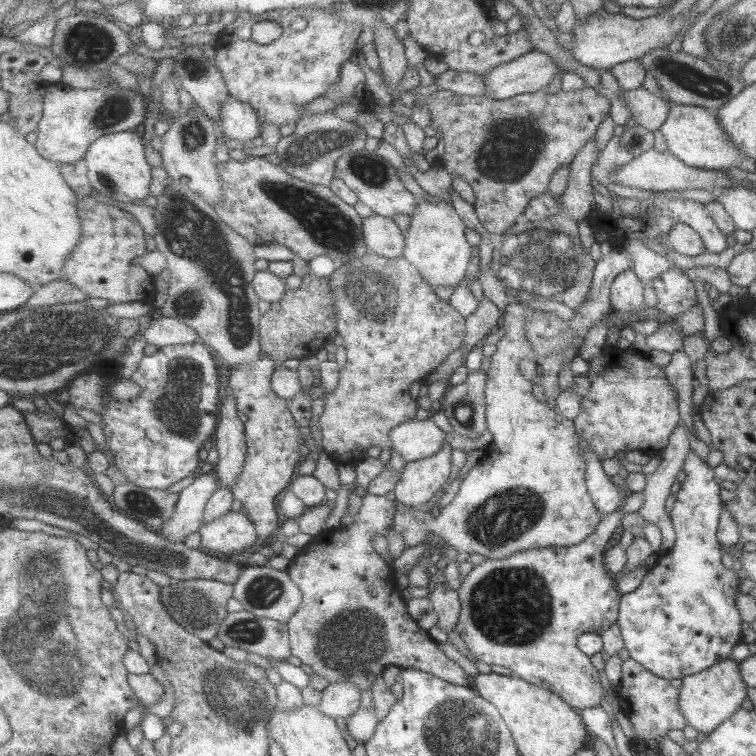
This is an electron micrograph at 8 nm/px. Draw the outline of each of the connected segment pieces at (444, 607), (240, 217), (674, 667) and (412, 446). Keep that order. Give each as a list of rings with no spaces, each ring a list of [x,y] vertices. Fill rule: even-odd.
[[[447,583],[437,584],[432,587],[430,597],[439,614],[439,628],[447,633],[457,630],[463,613],[463,600],[459,591],[450,588]]]
[[[250,156],[247,161],[240,162],[238,160],[232,159],[230,162],[219,163],[219,169],[224,179],[225,186],[225,196],[223,196],[223,201],[217,204],[217,211],[220,213],[220,217],[236,232],[241,233],[246,239],[250,240],[253,246],[258,246],[266,243],[281,243],[284,244],[300,258],[306,260],[307,262],[318,258],[318,256],[330,257],[337,264],[338,267],[344,266],[346,263],[352,263],[360,258],[364,258],[371,254],[369,245],[366,244],[366,234],[365,234],[365,218],[361,216],[361,212],[353,204],[348,204],[338,193],[329,186],[321,184],[312,184],[290,174],[281,164],[272,164],[266,157],[255,157]]]
[[[691,450],[685,458],[683,468],[686,472],[686,479],[682,482],[681,489],[677,492],[676,503],[674,509],[669,513],[671,522],[673,523],[674,530],[676,531],[676,540],[674,546],[668,550],[668,552],[662,557],[662,562],[656,566],[649,568],[648,573],[643,578],[642,583],[633,592],[621,595],[619,602],[619,615],[617,618],[617,625],[620,627],[621,635],[626,650],[630,654],[630,659],[639,662],[644,668],[647,668],[650,672],[653,672],[656,676],[668,679],[681,678],[690,676],[710,668],[713,664],[720,662],[721,660],[730,659],[730,653],[732,648],[736,644],[740,644],[743,641],[742,634],[742,619],[736,606],[737,596],[741,593],[741,582],[743,577],[741,572],[732,571],[726,568],[722,563],[722,553],[720,549],[721,544],[717,537],[717,530],[719,525],[719,516],[722,513],[722,500],[720,497],[720,490],[722,487],[714,481],[714,469],[702,461],[700,457],[697,457],[693,450]]]
[[[414,419],[393,430],[393,450],[401,452],[407,462],[436,456],[444,450],[451,436],[433,419]]]

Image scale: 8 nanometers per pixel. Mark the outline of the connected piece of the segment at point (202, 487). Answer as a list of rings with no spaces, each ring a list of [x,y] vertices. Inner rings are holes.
[[[215,471],[199,475],[180,493],[181,500],[176,514],[160,532],[174,542],[184,542],[190,534],[201,532],[208,504],[220,487]]]

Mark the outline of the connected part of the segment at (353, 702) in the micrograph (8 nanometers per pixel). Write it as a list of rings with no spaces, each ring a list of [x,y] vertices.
[[[352,679],[331,683],[318,707],[334,719],[348,720],[362,709],[362,691],[361,686]]]

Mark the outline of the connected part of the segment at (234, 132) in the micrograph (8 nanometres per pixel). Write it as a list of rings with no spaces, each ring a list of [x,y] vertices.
[[[231,96],[224,106],[221,124],[230,139],[239,140],[242,144],[252,142],[263,134],[263,124],[257,109],[235,96]]]

